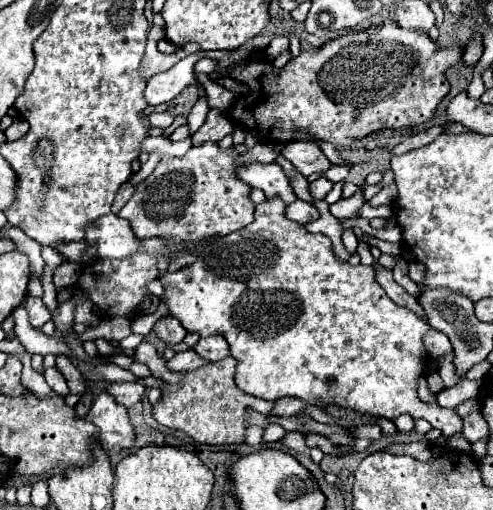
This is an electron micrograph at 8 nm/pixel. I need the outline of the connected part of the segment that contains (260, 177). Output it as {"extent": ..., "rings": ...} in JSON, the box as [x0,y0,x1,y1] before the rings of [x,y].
{"extent":[237,162,297,205],"rings":[[[251,162],[245,166],[237,166],[237,176],[249,184],[251,188],[259,188],[265,192],[265,198],[279,196],[286,205],[294,202],[297,197],[287,182],[287,176],[279,164],[259,164]]]}

